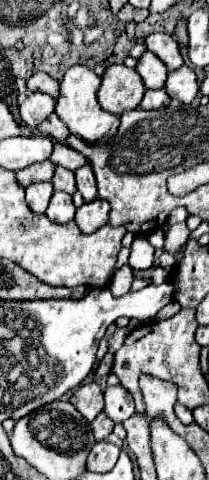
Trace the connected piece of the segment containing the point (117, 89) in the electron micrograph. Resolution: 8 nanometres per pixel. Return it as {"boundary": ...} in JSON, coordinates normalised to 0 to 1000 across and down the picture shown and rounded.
{"boundary":[[[526,133],[498,146],[459,200],[488,229],[574,242],[603,229],[660,225],[689,192],[699,179],[641,142],[603,142],[593,133]]]}

